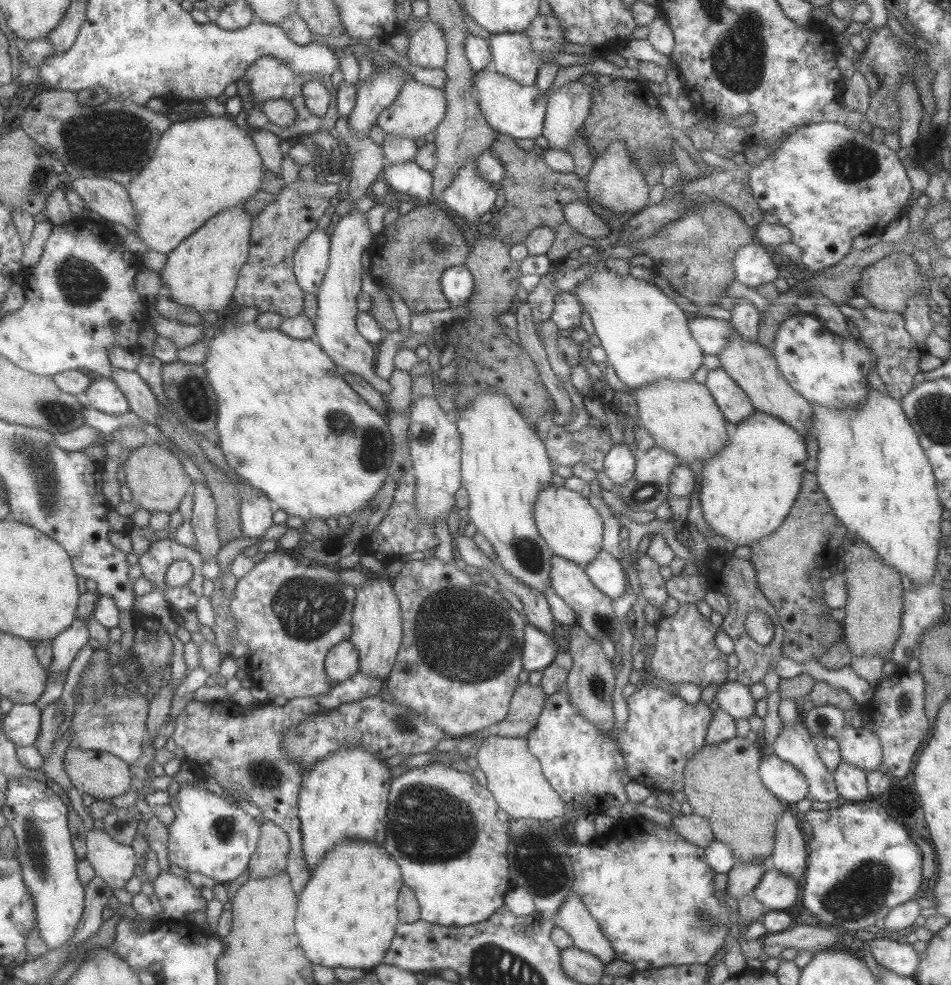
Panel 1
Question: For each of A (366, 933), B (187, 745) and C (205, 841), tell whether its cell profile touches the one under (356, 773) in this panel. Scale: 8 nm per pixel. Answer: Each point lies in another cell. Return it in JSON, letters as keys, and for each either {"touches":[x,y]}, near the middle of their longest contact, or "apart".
{"A":{"touches":[340,842]},"B":{"touches":[299,827]},"C":"apart"}

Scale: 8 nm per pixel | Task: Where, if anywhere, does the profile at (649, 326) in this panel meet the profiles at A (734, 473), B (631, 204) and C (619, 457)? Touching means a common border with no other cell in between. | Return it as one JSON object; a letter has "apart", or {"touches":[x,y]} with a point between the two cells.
{"A":"apart","B":"apart","C":"apart"}

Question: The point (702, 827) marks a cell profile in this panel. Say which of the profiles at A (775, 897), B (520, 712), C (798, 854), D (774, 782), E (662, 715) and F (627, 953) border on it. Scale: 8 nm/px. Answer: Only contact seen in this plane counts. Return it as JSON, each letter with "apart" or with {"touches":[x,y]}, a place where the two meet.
{"A":"apart","B":"apart","C":"apart","D":"apart","E":"apart","F":{"touches":[684,839]}}

